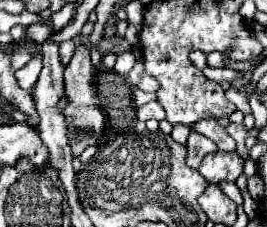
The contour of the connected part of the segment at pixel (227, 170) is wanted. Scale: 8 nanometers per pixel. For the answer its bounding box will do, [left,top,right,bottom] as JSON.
[198,151,244,183]

